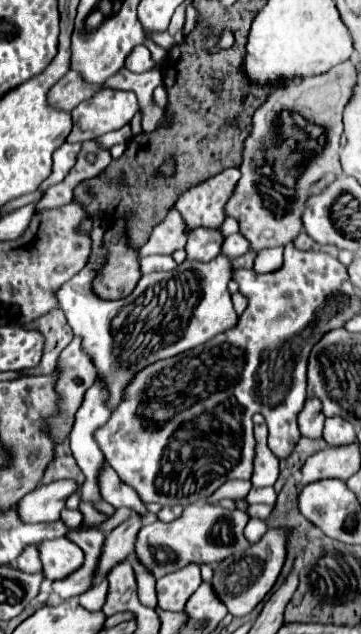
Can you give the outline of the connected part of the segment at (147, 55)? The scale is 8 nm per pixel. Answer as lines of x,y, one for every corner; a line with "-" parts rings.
137,46
137,48
129,54
125,66
127,66
131,72
147,72
147,70
153,70
153,68
157,66
157,62
151,58
151,52
149,52
147,46

